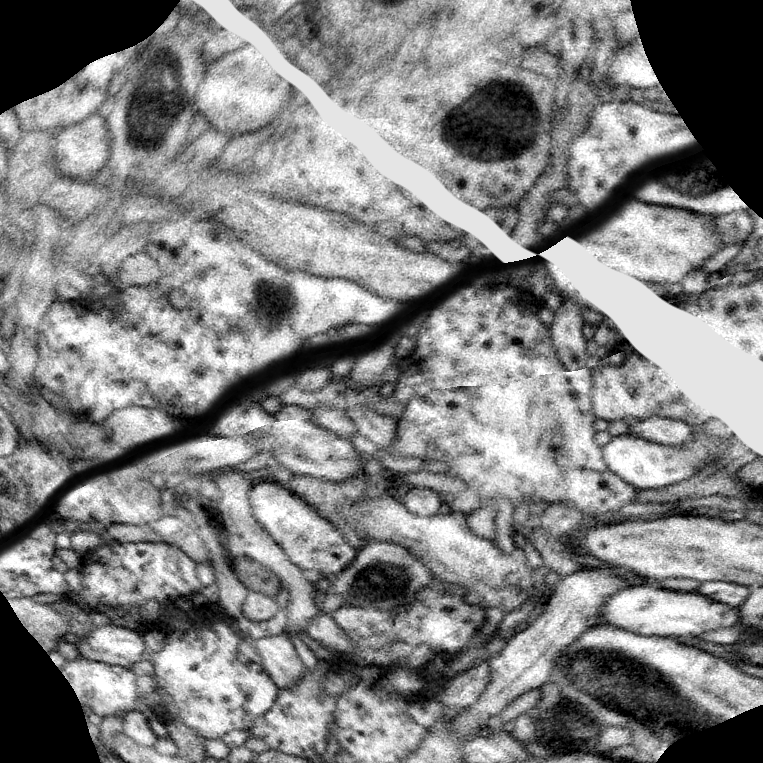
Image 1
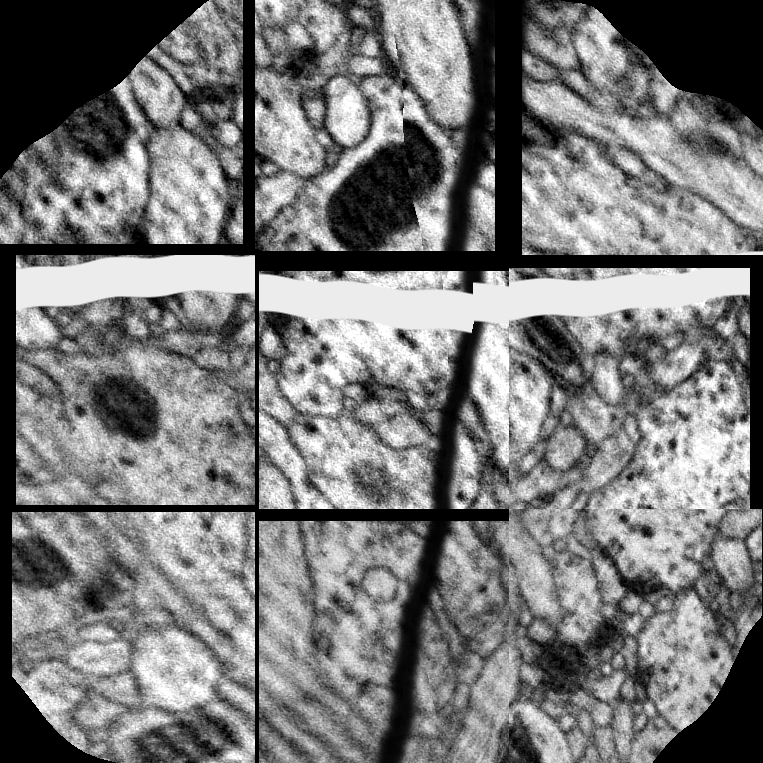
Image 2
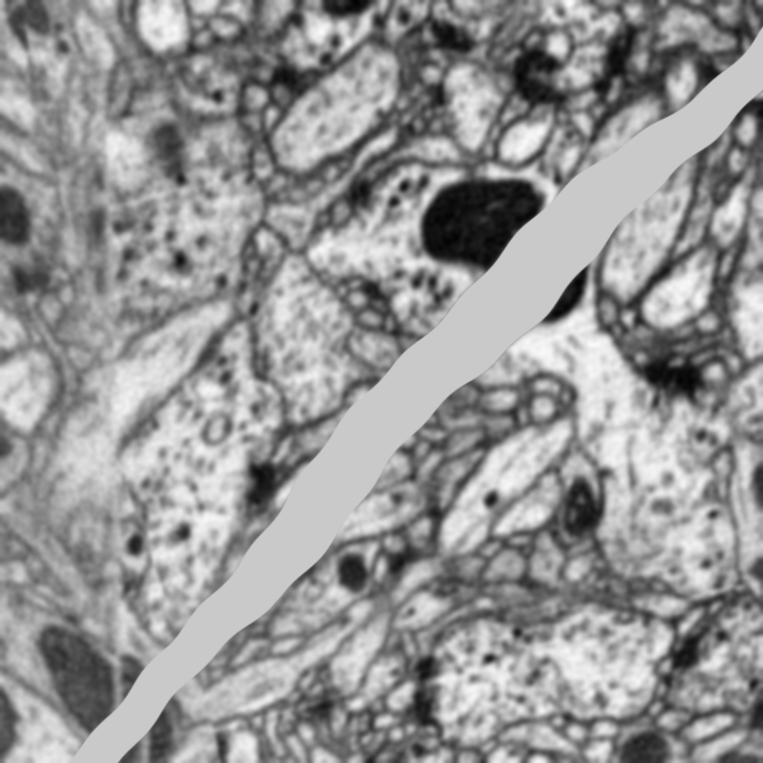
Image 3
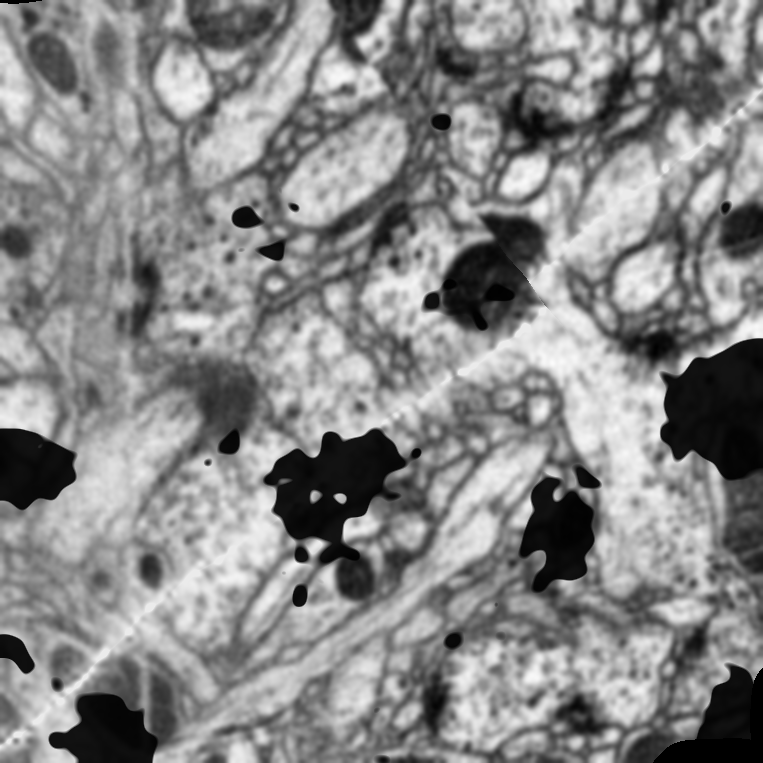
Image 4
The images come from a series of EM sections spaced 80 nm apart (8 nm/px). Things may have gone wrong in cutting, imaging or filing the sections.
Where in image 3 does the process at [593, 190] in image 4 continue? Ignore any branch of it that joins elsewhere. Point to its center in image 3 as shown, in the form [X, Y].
[653, 218]

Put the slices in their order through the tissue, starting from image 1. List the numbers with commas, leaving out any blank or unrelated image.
1, 2, 3, 4

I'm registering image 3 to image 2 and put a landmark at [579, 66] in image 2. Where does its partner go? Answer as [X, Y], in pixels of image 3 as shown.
[758, 364]

